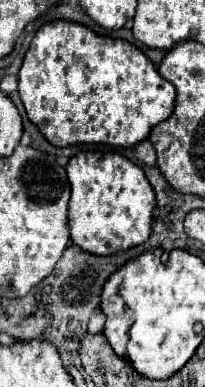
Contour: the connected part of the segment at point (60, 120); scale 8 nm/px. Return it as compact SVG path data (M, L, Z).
M53 21L43 25L25 53L19 69L19 95L25 105L27 117L39 127L45 139L55 147L77 143L105 143L113 147L131 147L145 141L151 129L173 113L175 87L163 79L155 65L135 45L99 37L89 27L69 21Z

